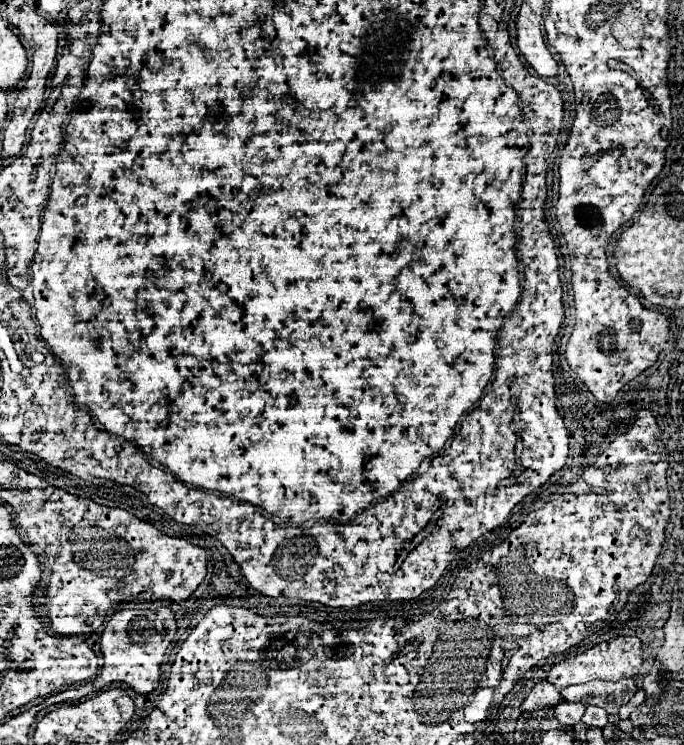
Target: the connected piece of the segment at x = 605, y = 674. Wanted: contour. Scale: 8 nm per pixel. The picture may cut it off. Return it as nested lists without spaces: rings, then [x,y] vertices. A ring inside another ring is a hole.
[[[617,637],[611,639],[607,643],[595,645],[591,649],[587,649],[585,653],[561,661],[557,663],[549,675],[547,681],[553,683],[555,687],[569,687],[569,685],[577,685],[577,683],[587,683],[593,679],[605,679],[605,681],[619,681],[625,677],[635,677],[639,673],[639,667],[643,663],[643,649],[641,649],[641,641],[637,637]]]

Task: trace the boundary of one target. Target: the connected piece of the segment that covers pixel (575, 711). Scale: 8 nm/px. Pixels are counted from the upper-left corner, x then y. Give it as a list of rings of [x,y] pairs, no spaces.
[[[563,701],[563,703],[559,703],[555,707],[555,719],[561,725],[567,725],[567,727],[577,725],[581,721],[583,713],[585,713],[585,705],[583,703],[567,703],[567,701]]]

